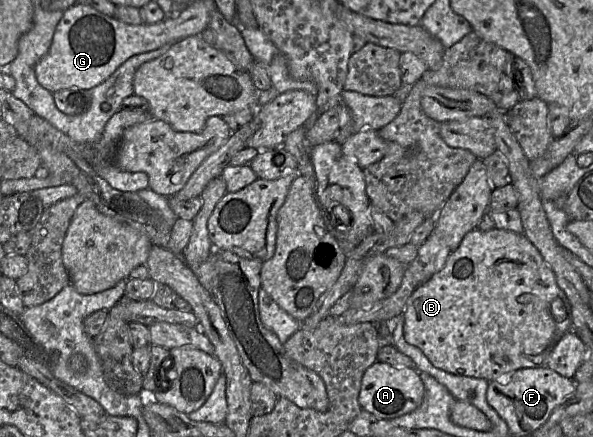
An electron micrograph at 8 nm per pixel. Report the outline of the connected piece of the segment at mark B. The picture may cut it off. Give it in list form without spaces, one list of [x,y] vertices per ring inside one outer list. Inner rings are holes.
[[[498,228],[488,231],[474,229],[468,232],[459,247],[448,256],[444,267],[414,290],[402,314],[404,316],[405,340],[419,348],[434,367],[454,375],[483,378],[489,382],[519,369],[547,367],[547,358],[556,344],[566,333],[574,331],[571,303],[558,286],[553,270],[539,250],[523,233],[517,234]]]

